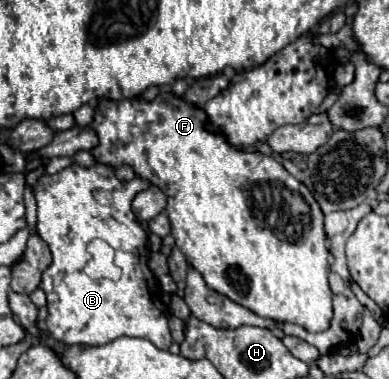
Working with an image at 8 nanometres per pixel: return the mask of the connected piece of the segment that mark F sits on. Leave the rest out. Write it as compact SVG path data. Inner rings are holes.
M161 90L153 100L143 100L141 96L131 100L99 98L93 110L95 116L91 128L97 132L99 142L89 150L91 156L109 168L127 164L141 180L147 180L163 194L167 194L165 208L175 208L175 214L171 214L171 234L175 244L187 262L201 272L209 288L249 308L261 318L293 322L307 328L309 332L327 330L327 324L333 316L331 288L327 280L329 250L325 246L321 208L305 184L293 178L271 154L243 152L229 144L221 132L207 130L205 110L185 102L171 90ZM189 208L227 208L227 222L221 220L215 212L211 218L205 218L207 222L191 214L183 214L183 210ZM273 208L279 208L279 220L269 224Z

